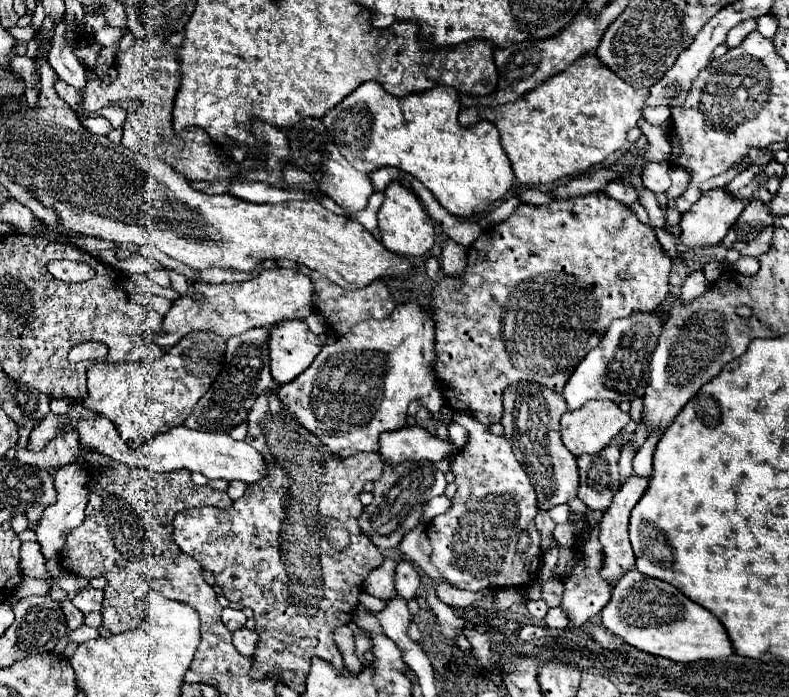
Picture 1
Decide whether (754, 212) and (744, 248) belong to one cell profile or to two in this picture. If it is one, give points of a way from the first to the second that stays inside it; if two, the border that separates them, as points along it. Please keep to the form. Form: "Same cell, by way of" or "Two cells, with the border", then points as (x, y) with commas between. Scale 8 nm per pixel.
Two cells, with the border (732, 248), (733, 243), (741, 242), (742, 240), (752, 240), (754, 236), (758, 235), (758, 232), (764, 231), (767, 227), (775, 227)

